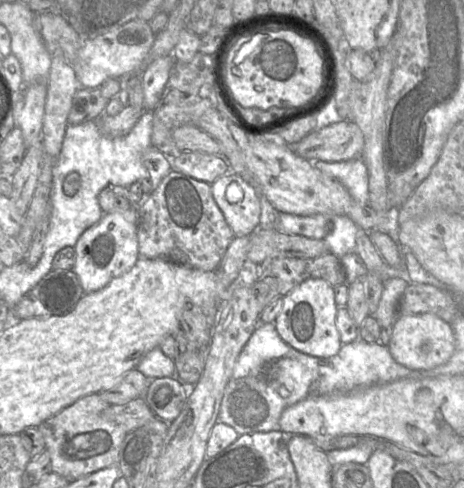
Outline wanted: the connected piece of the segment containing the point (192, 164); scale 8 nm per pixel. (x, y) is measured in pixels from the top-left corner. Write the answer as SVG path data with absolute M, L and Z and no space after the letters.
M182 152L170 159L173 171L208 184L221 176L234 173L219 157L202 152Z

